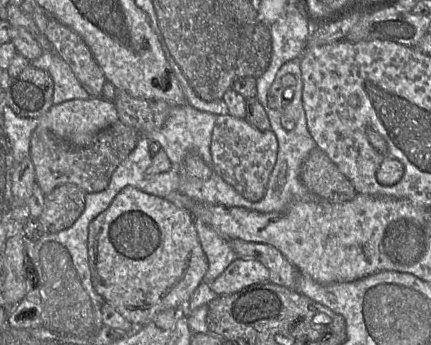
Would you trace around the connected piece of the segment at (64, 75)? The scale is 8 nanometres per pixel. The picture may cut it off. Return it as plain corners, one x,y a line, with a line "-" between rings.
44,51
43,54
30,61
30,65
47,71
54,81
53,105
59,105
73,99
89,99
90,94
81,85
70,66
54,51

